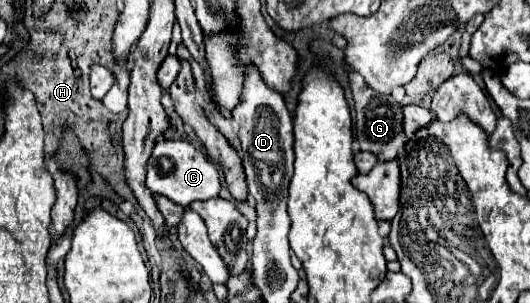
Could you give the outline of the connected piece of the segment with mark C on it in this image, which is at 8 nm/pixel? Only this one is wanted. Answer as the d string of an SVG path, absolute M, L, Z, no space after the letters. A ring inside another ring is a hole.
M158 139L158 143L154 145L150 163L146 165L146 187L152 193L164 195L168 199L172 199L174 203L188 207L192 201L206 201L218 195L220 191L220 179L218 179L218 171L216 167L192 145L186 141L168 141L168 139ZM166 155L172 161L172 169L168 173L160 173L158 171L158 159Z

